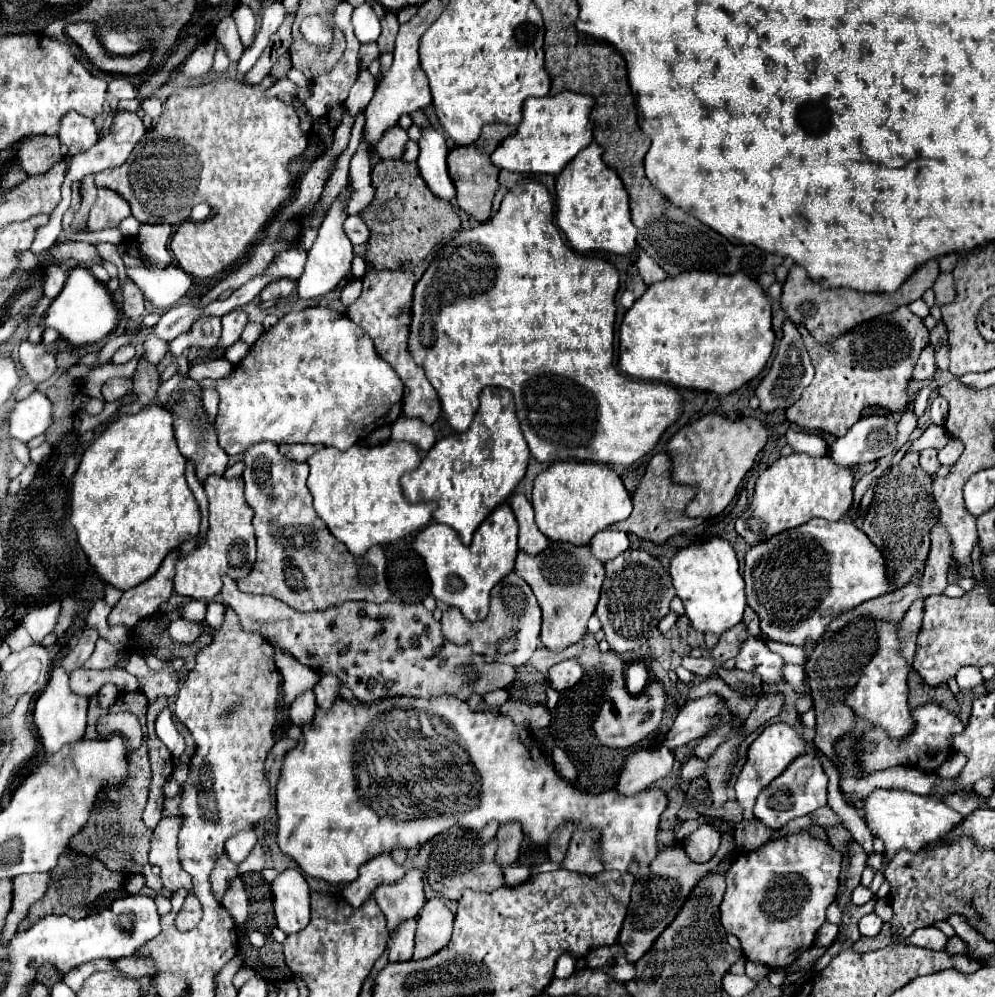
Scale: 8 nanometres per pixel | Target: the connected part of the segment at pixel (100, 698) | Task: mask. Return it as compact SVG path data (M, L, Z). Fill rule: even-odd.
M105 685L105 687L101 687L101 691L97 693L97 703L99 703L99 707L103 707L103 709L109 709L113 703L115 703L115 699L117 699L117 687L111 687L111 685Z

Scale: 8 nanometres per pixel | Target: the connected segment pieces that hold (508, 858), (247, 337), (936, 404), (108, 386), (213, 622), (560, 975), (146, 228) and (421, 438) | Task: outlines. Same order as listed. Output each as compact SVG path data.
M517 821L505 823L499 827L497 833L499 849L497 849L497 863L501 867L507 867L509 863L515 863L519 857L519 849L523 843L523 827Z
M249 321L247 327L245 327L245 331L243 331L243 335L241 335L241 339L243 339L247 345L253 345L253 343L261 337L263 331L265 331L265 329L263 329L261 323L253 323L253 321Z
M941 397L933 399L933 405L931 405L931 421L935 425L943 425L945 423L945 415L947 415L947 403L945 403L945 399L941 399Z
M115 377L115 381L105 383L105 385L101 387L101 393L103 393L105 401L117 401L117 399L125 397L125 395L131 391L131 385L133 385L133 379Z
M209 603L209 607L207 607L207 617L205 617L205 621L207 621L207 625L215 631L221 623L223 623L223 615L225 615L225 605L223 603Z
M561 955L561 959L555 965L555 977L557 979L567 979L575 971L575 959L571 955Z
M161 223L161 225L141 225L139 235L131 243L141 251L141 255L169 265L171 263L169 241L171 241L171 225Z
M401 415L391 425L391 439L395 439L395 441L409 441L409 443L417 445L419 449L429 451L433 447L433 443L435 443L435 433L421 419L409 419L409 417Z

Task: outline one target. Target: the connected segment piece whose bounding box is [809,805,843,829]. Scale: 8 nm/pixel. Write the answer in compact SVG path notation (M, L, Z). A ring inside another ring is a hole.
M829 805L819 807L819 809L815 809L815 811L809 813L809 815L811 815L813 823L819 825L819 827L823 827L823 829L827 829L827 827L835 827L835 825L841 825L841 823L843 823L843 821L837 817L837 813L835 813Z

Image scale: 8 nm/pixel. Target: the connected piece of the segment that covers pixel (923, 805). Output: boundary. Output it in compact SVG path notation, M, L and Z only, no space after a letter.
M877 789L865 799L865 813L871 833L885 843L884 855L887 857L897 855L901 849L921 851L923 847L943 839L947 831L955 829L963 821L963 815L939 797L887 789Z

